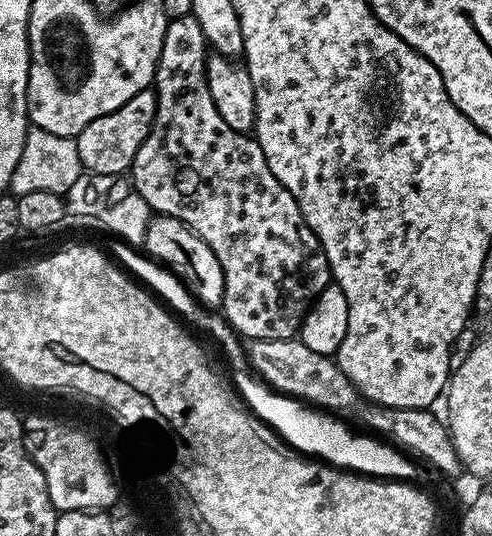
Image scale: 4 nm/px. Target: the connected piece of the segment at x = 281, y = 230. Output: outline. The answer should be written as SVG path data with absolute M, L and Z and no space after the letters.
M193 16L168 22L153 80L157 113L149 137L145 137L137 157L133 157L129 178L152 212L181 221L213 249L225 279L221 315L235 334L247 341L293 339L311 304L326 287L332 286L331 266L293 193L273 177L259 142L250 134L229 129L221 113L217 113L205 77L208 54L207 38Z

